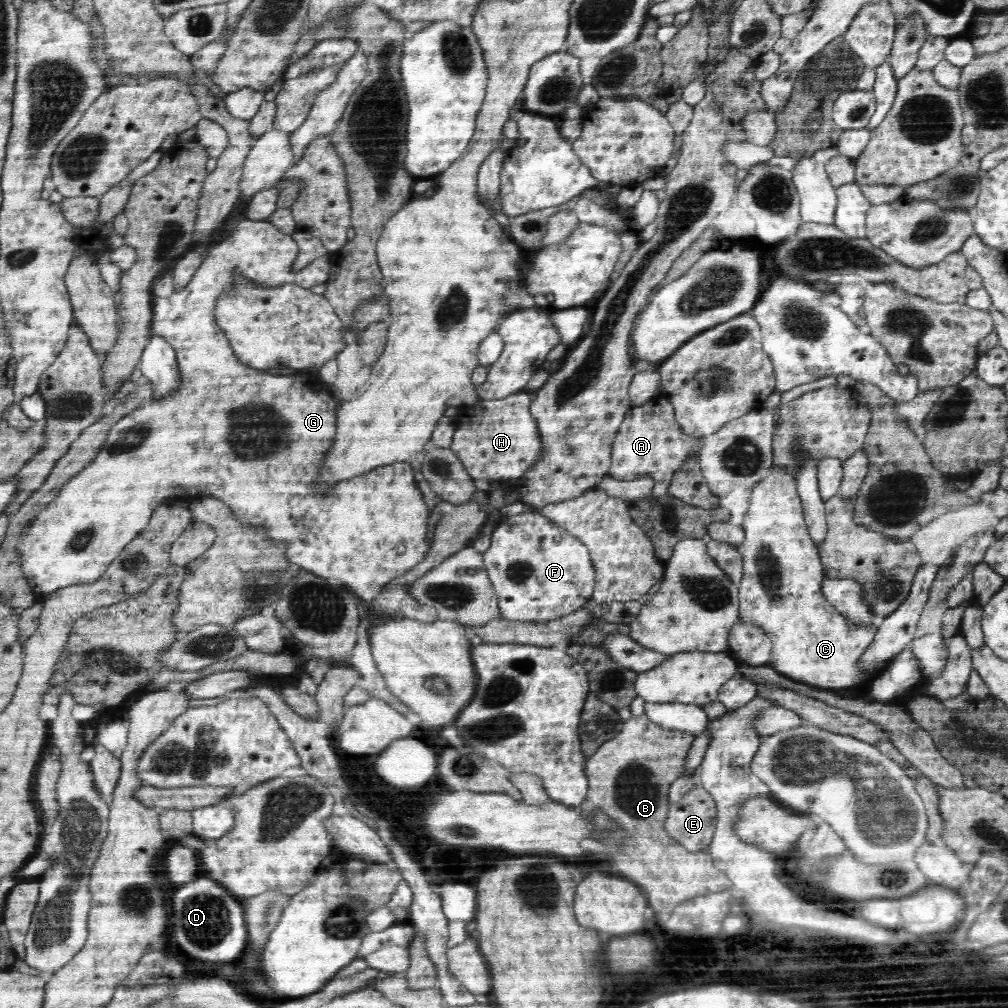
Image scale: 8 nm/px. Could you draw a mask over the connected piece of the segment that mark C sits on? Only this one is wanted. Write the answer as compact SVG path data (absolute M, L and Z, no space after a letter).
M773 466L769 476L753 488L749 498L750 505L742 522L745 539L738 550L743 558L743 577L738 584L739 620L744 624L759 626L772 639L768 667L793 681L826 688L828 691L856 687L868 678L875 678L880 670L874 668L863 672L856 663L875 637L877 623L858 626L855 622L849 622L824 596L823 564L805 523L796 477L781 466Z

